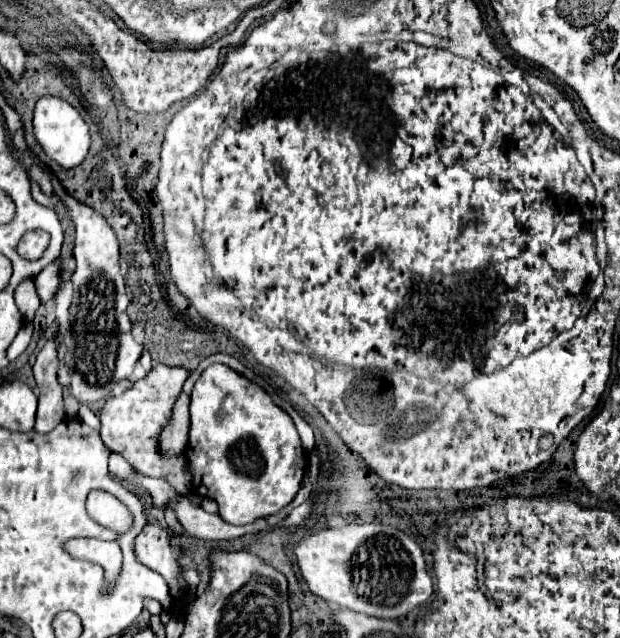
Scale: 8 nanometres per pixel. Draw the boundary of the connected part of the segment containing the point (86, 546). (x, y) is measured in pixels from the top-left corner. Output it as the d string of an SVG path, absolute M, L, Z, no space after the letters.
M78 538L78 540L70 540L66 544L66 550L74 558L98 562L104 568L104 588L106 588L106 592L110 592L114 588L118 574L122 570L122 552L120 552L116 542Z

